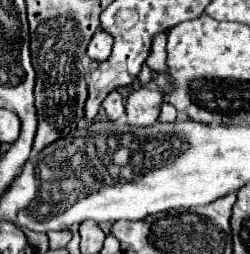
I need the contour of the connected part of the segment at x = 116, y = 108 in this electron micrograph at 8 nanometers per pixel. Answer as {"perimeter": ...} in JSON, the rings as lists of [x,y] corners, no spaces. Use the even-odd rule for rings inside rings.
{"perimeter":[[[113,90],[105,100],[103,100],[103,108],[107,112],[107,116],[111,120],[119,120],[125,114],[125,106],[123,106],[123,96],[119,90]]]}

